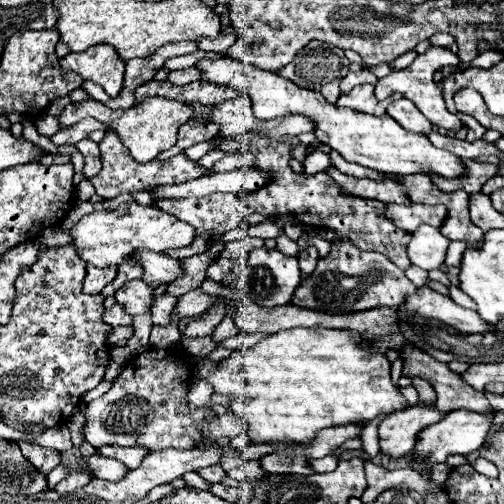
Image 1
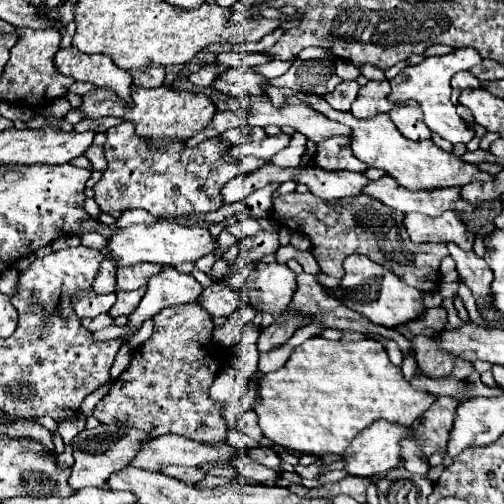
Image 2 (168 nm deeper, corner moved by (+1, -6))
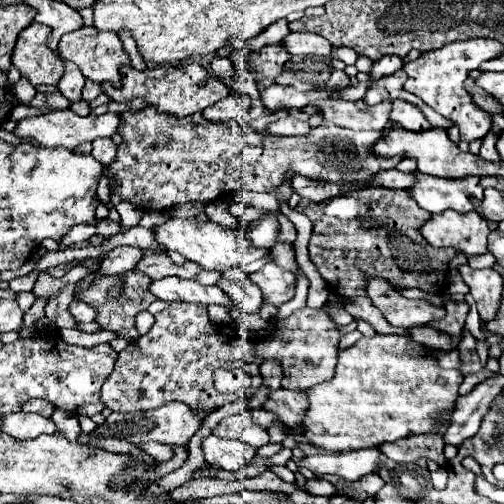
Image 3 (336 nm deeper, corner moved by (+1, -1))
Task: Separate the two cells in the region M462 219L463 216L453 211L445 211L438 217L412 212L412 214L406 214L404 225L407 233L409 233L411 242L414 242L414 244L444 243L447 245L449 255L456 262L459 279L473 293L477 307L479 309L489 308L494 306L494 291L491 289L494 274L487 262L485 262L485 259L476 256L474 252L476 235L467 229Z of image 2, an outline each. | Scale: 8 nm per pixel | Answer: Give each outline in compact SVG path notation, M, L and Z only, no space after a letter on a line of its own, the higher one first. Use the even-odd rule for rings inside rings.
M445 211L438 217L412 212L406 214L404 225L414 244L454 243L462 250L474 251L476 235L467 229L462 219L463 216L453 211Z
M447 243L449 255L456 262L459 279L471 290L477 307L494 306L494 291L491 289L494 274L485 259L476 256L474 251L466 251L454 243Z

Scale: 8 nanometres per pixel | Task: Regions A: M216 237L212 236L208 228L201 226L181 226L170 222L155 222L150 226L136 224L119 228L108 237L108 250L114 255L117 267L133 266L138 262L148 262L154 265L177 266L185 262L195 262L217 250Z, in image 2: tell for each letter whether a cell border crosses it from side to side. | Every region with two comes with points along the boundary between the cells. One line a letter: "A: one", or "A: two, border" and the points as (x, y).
A: one

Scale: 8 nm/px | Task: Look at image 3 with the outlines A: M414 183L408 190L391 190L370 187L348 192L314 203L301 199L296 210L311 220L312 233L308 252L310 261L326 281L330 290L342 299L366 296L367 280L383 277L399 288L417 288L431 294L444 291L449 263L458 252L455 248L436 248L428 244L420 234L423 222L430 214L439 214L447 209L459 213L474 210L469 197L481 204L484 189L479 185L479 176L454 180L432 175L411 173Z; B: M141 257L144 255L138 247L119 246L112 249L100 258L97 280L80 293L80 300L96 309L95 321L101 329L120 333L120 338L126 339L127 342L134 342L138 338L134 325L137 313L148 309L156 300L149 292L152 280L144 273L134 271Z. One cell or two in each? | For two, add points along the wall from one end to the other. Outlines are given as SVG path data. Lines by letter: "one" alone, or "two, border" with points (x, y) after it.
A: two, border (408, 190), (407, 192), (413, 200), (430, 213)
B: two, border (133, 270), (131, 269), (120, 275), (98, 276)

